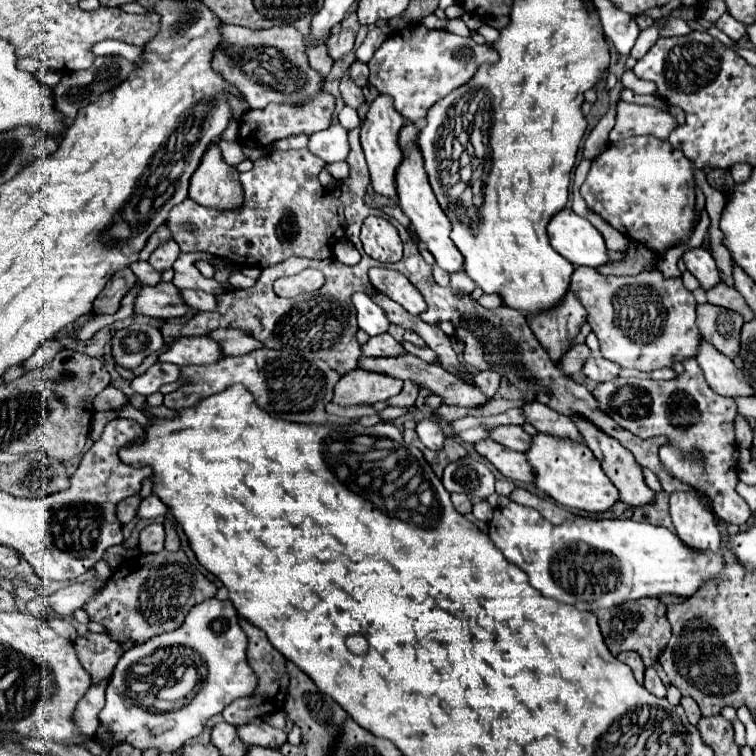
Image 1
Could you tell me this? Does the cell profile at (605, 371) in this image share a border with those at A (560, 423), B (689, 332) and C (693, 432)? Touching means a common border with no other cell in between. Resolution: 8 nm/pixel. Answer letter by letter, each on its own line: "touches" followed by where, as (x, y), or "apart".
A: apart
B: touches (601, 352)
C: touches (609, 380)

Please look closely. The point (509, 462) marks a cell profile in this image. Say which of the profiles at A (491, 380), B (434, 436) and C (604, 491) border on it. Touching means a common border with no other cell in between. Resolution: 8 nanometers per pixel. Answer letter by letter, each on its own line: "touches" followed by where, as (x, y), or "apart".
A: apart
B: apart
C: touches (529, 466)

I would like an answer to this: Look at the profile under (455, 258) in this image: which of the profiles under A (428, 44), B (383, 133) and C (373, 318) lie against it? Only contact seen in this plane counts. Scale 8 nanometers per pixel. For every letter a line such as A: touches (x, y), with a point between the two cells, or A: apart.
A: touches (412, 121)
B: touches (400, 160)
C: apart

